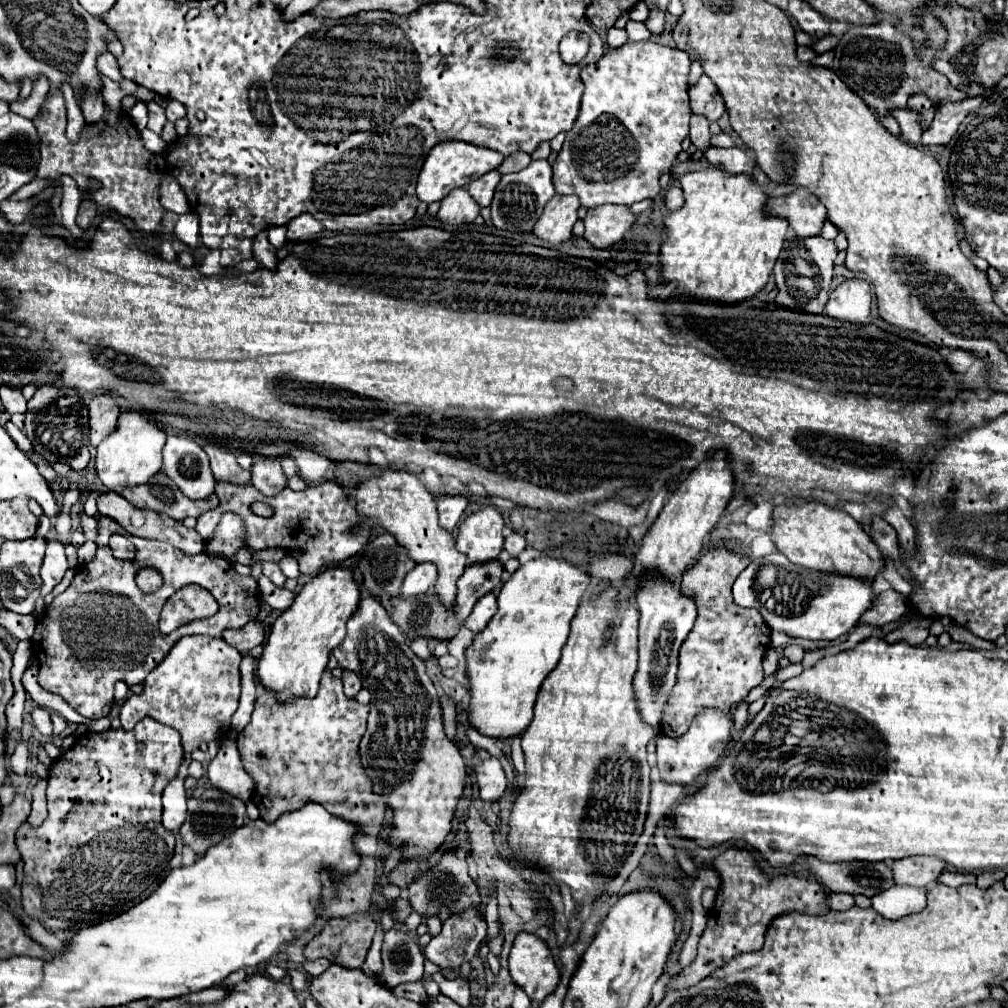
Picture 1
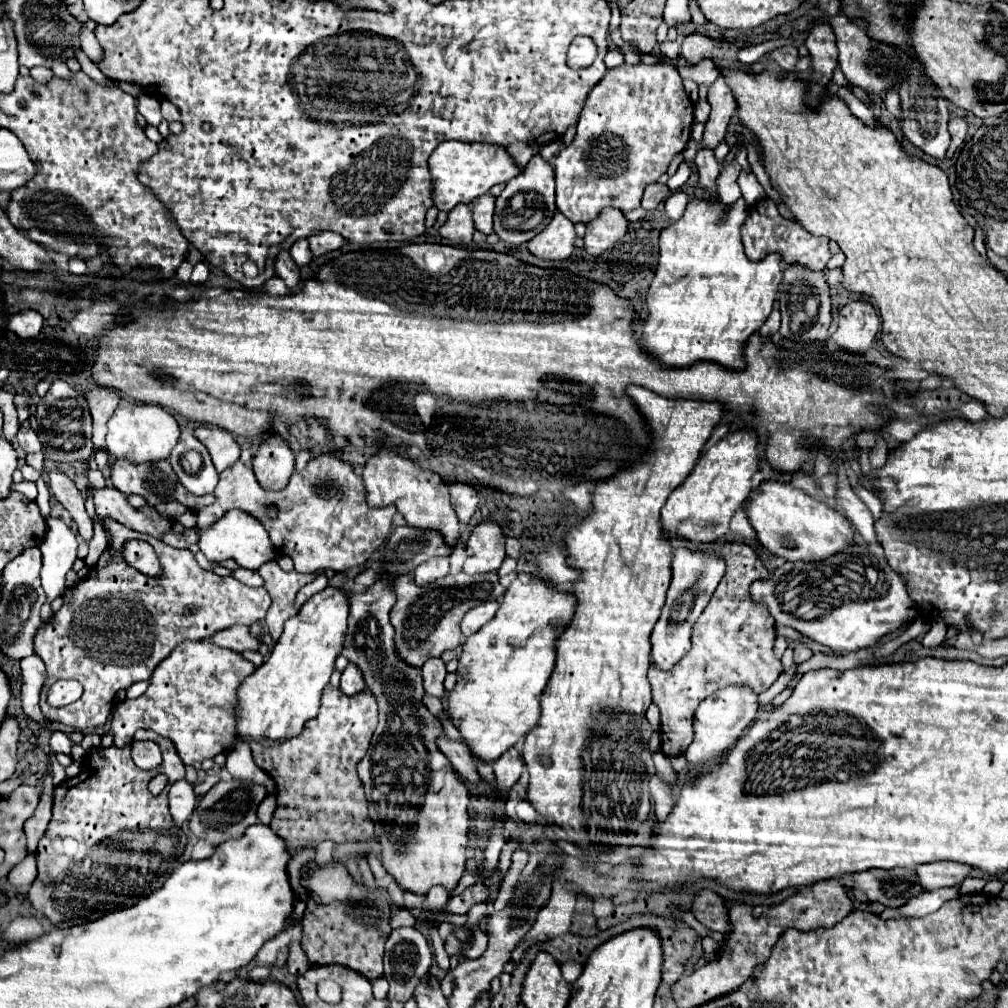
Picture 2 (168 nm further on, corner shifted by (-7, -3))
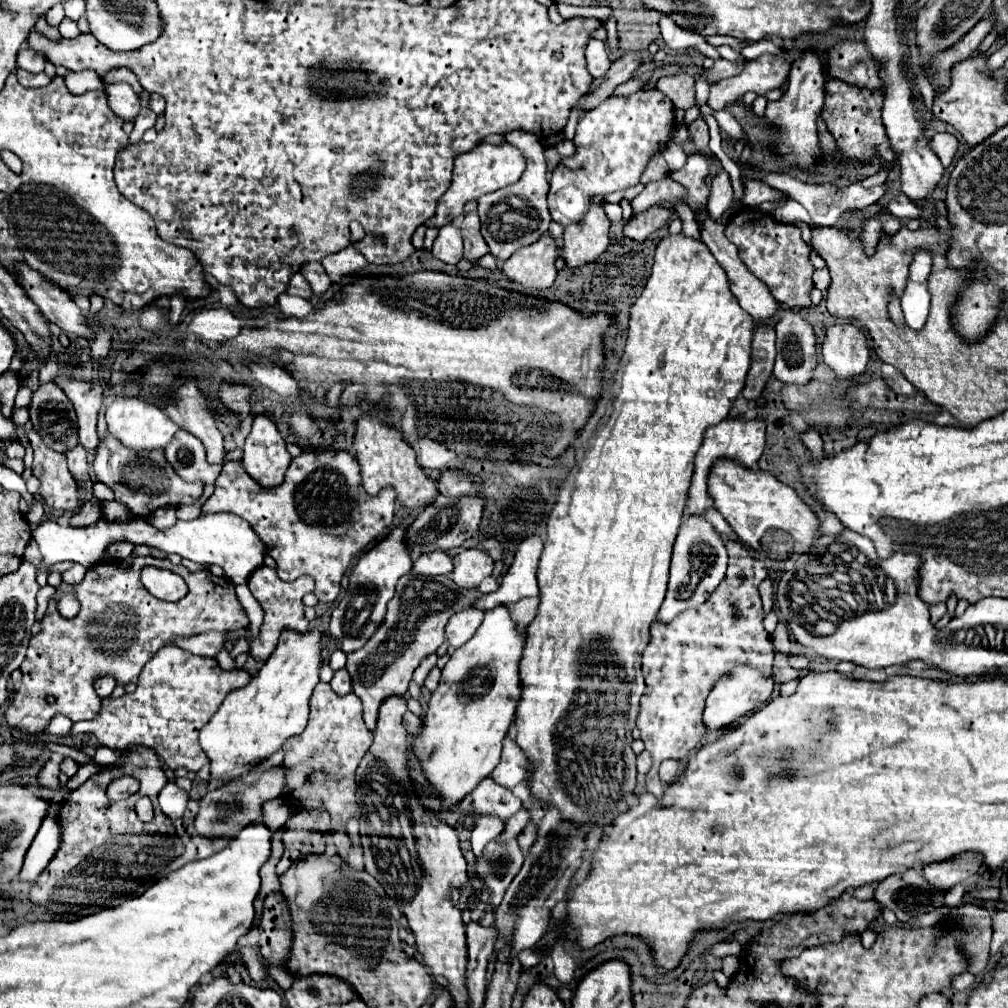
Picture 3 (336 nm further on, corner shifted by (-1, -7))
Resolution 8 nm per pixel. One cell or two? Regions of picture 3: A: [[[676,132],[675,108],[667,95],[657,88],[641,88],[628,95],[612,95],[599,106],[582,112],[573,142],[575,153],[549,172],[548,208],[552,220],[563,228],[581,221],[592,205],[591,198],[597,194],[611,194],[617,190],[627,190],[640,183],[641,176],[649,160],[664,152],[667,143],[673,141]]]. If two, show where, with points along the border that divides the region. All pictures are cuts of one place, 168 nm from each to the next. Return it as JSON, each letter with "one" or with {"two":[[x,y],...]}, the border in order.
{"A":"one"}

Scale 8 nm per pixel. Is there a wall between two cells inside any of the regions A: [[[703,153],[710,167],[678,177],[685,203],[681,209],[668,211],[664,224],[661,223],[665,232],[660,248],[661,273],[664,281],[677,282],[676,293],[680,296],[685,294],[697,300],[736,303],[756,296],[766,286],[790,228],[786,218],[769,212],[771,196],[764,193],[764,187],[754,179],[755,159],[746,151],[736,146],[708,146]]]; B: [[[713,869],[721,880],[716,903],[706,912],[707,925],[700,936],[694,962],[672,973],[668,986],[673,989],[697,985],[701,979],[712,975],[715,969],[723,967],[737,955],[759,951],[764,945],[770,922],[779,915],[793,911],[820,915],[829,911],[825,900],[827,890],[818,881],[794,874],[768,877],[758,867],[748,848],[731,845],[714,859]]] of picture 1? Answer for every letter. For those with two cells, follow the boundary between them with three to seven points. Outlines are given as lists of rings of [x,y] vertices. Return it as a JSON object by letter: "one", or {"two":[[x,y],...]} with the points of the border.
{"A":{"two":[[710,165],[719,165],[732,174],[740,172],[751,174]]},"B":"one"}

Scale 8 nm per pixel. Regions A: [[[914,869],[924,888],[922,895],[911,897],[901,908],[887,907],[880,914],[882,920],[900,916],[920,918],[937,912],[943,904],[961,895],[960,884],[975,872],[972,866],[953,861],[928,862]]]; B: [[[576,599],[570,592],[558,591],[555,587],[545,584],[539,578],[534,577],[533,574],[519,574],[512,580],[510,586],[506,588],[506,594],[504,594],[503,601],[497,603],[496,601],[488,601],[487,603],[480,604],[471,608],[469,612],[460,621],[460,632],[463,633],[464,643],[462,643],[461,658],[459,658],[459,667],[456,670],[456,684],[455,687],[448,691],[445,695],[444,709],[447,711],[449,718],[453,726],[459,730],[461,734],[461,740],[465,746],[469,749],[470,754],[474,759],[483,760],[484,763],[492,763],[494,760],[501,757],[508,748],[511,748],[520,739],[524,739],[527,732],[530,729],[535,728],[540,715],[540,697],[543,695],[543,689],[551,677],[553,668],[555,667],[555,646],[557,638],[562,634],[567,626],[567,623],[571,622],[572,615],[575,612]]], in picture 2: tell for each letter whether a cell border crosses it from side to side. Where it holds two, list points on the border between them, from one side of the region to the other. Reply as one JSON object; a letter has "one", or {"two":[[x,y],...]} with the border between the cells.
{"A":{"two":[[959,886],[950,885],[924,891]]},"B":{"two":[[500,603],[494,611],[492,618],[465,638]]}}

